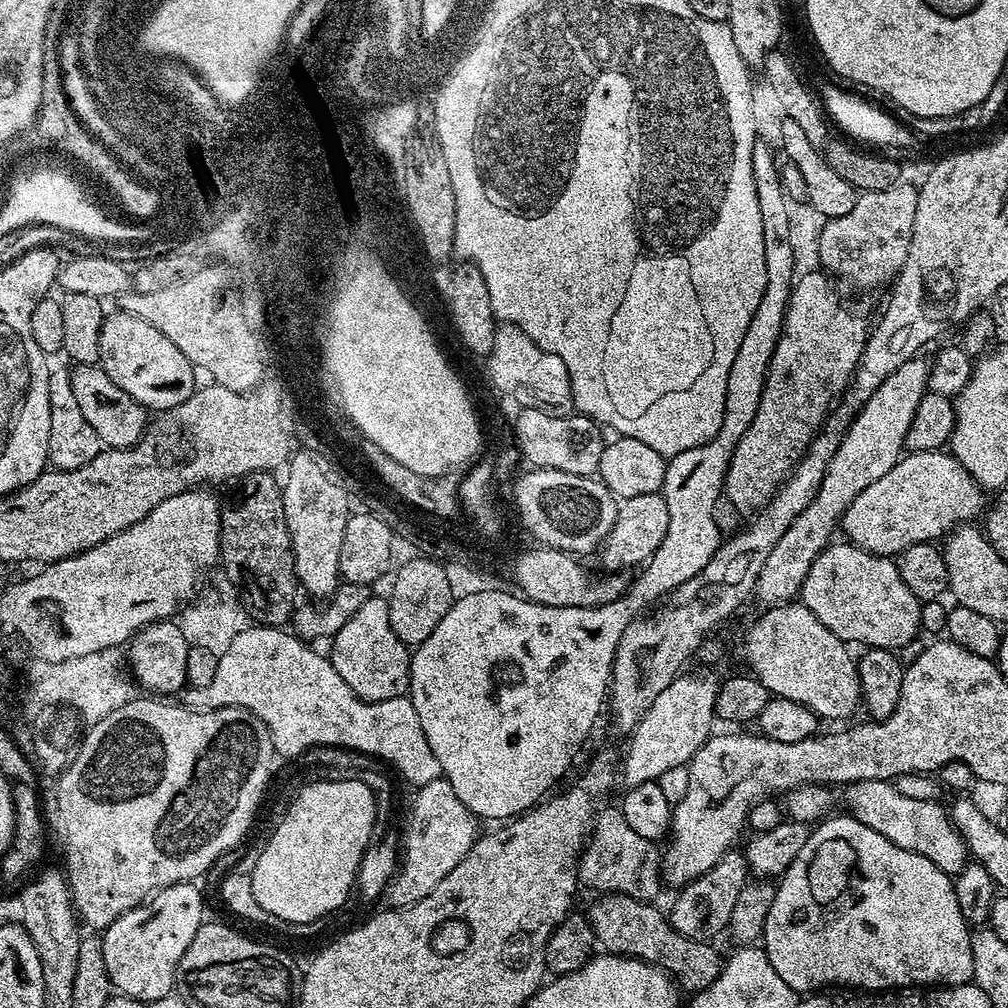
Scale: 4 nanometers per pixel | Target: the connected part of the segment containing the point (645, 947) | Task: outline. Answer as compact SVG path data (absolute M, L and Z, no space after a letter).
M609 892L595 897L597 900L586 911L587 919L592 921L592 933L596 936L596 944L601 949L617 956L634 956L637 960L644 960L648 964L654 964L664 969L673 980L676 981L677 989L688 994L695 994L706 990L721 974L722 957L712 949L711 943L694 938L686 938L678 934L678 930L672 928L672 921L667 915L664 916L655 907L655 903L638 898L630 898L621 892Z

